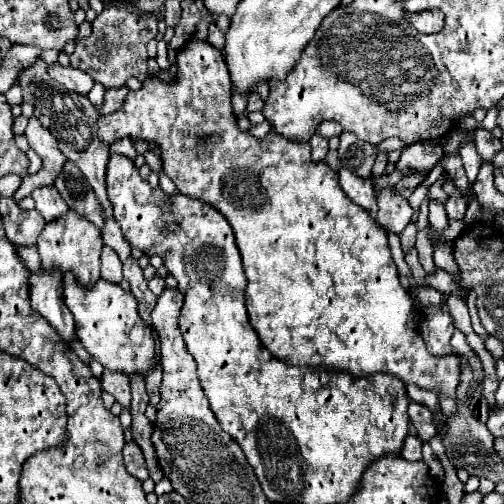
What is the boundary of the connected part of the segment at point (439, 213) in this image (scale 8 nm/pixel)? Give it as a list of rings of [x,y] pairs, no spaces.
[[[432,201],[432,229],[442,231],[448,225],[448,217],[446,217],[446,209],[440,201]]]

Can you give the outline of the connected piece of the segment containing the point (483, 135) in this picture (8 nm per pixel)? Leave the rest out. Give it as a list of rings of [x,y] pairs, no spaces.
[[[478,127],[474,131],[474,143],[476,143],[476,151],[484,161],[492,161],[492,157],[500,151],[500,141],[492,137],[492,133],[484,127]]]

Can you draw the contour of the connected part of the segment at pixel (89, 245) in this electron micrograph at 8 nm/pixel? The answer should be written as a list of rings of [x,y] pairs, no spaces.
[[[70,209],[64,217],[46,223],[36,243],[40,251],[40,259],[46,267],[58,269],[62,273],[72,271],[82,285],[94,285],[100,279],[100,249],[102,249],[102,233],[90,223],[86,217],[80,217],[74,209]]]

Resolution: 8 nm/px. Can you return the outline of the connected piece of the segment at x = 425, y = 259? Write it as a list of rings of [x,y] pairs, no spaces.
[[[428,229],[418,233],[416,251],[418,251],[418,257],[420,257],[420,263],[422,263],[424,271],[426,273],[436,273],[436,265],[432,261],[432,245],[430,245],[430,239],[428,239]]]

